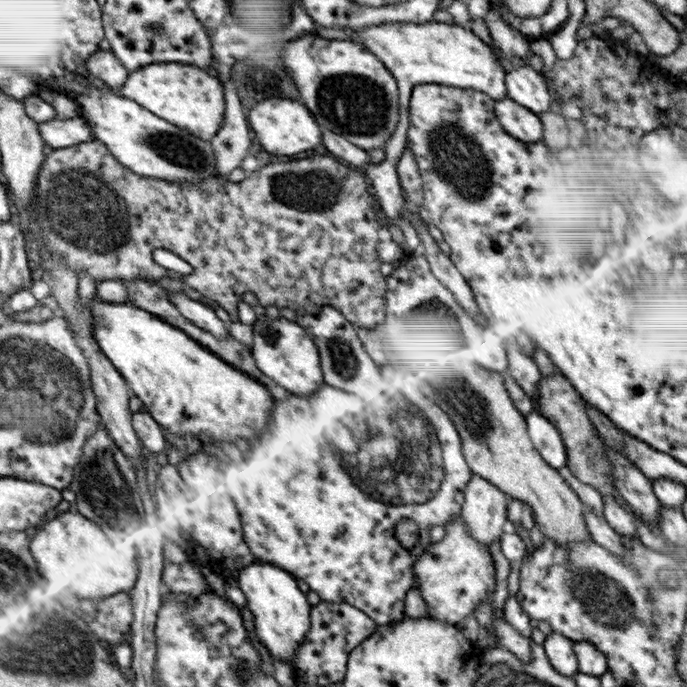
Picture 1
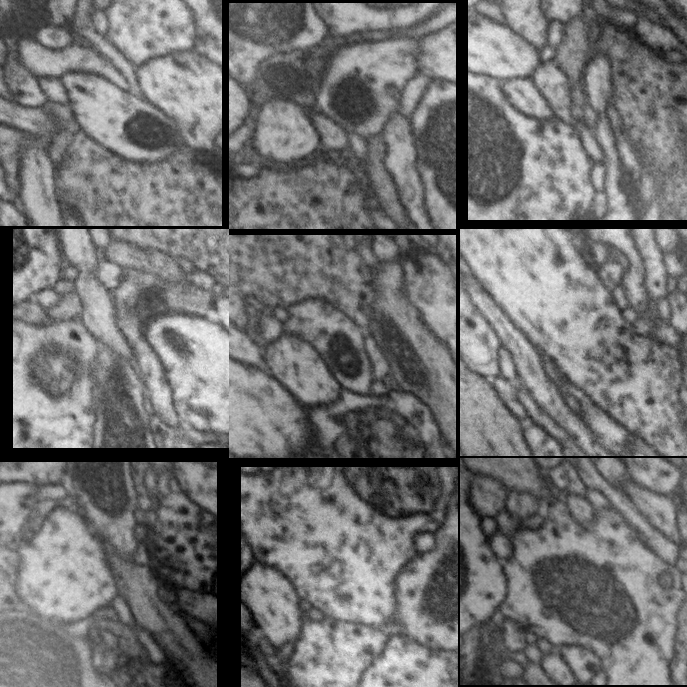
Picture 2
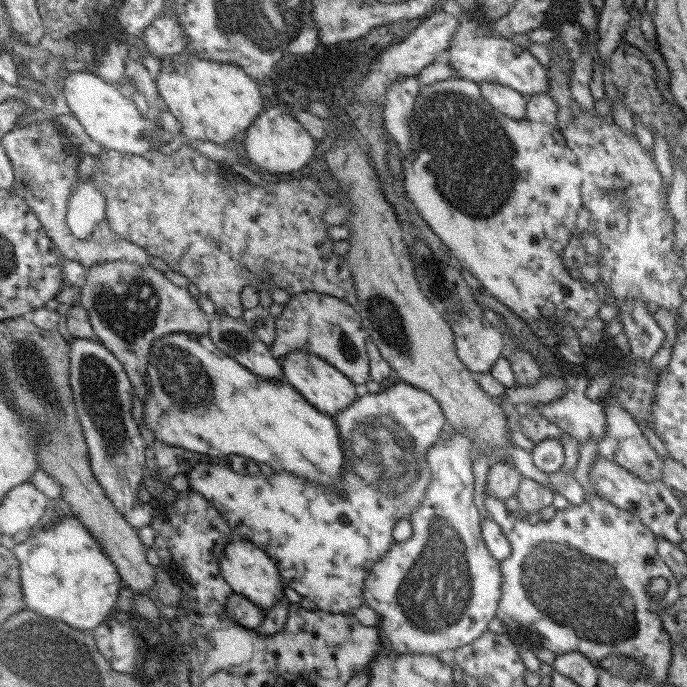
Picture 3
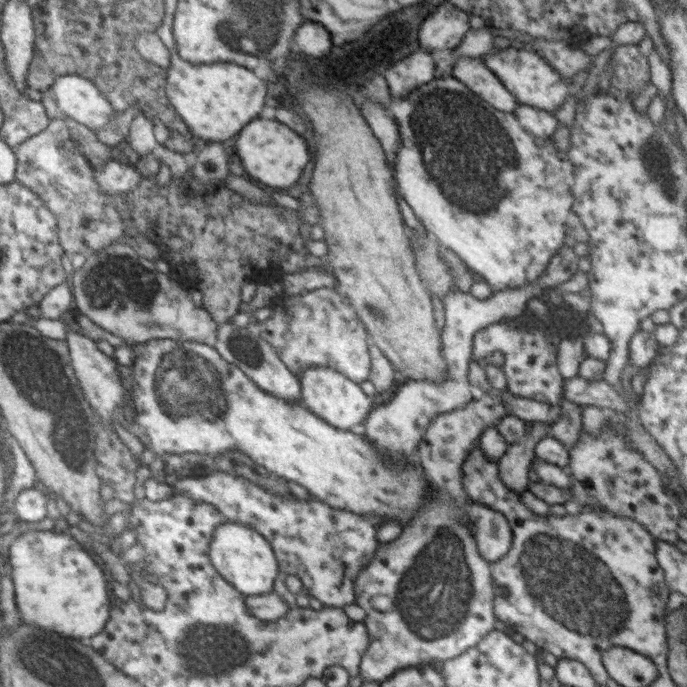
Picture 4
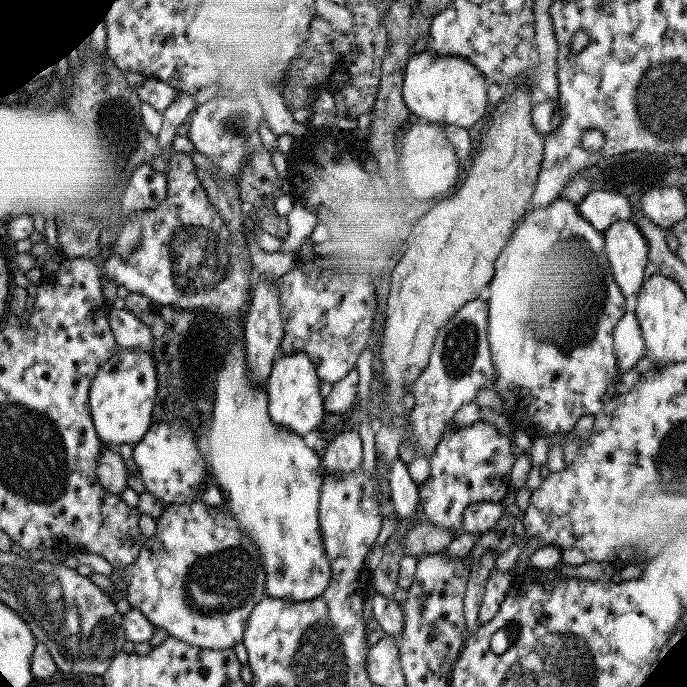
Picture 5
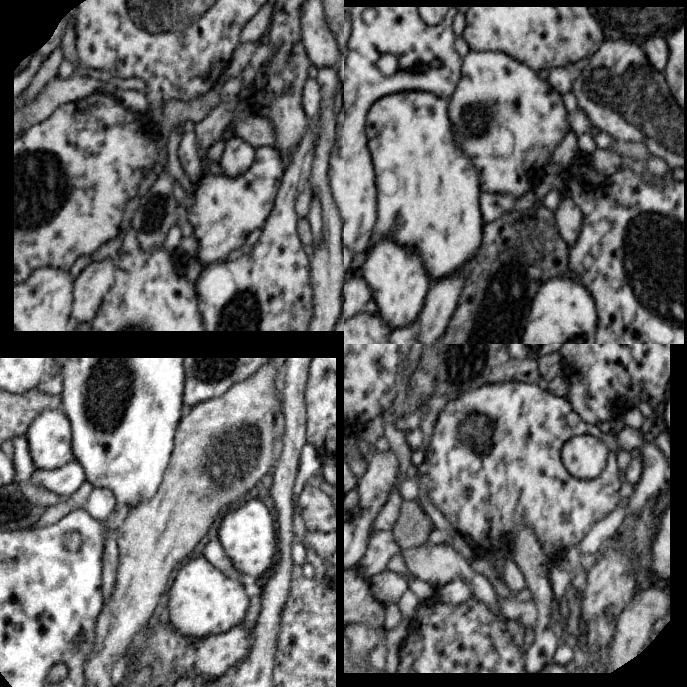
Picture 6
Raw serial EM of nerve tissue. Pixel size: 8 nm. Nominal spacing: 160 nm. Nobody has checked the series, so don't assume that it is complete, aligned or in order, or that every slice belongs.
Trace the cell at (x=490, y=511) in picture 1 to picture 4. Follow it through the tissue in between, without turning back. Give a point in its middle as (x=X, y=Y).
(x=514, y=464)

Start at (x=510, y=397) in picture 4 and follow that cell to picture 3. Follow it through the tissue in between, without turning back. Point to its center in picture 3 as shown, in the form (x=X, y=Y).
(x=584, y=420)

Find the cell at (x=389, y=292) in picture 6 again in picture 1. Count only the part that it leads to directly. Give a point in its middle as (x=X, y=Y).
(x=282, y=350)

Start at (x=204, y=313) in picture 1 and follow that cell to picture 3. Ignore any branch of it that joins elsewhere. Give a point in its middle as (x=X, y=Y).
(x=231, y=335)

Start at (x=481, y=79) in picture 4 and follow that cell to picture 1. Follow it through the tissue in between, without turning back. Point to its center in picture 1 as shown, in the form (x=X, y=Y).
(x=522, y=125)

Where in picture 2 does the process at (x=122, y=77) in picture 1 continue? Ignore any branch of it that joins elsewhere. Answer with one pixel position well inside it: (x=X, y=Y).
(x=40, y=62)

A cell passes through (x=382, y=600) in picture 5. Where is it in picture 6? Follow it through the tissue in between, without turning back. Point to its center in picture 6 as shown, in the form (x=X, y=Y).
(x=322, y=49)

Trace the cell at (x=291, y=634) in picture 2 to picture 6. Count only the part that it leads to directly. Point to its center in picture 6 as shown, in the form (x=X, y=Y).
(x=560, y=330)

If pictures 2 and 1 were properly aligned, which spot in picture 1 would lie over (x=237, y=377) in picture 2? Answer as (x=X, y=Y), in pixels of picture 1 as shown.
(x=230, y=378)

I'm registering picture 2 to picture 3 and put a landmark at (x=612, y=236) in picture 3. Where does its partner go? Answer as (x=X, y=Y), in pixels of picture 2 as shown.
(x=614, y=234)

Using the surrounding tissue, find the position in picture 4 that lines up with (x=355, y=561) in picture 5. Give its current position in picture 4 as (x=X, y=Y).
(x=512, y=482)

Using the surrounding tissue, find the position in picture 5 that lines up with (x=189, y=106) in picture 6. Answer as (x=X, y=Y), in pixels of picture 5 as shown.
(x=526, y=555)

